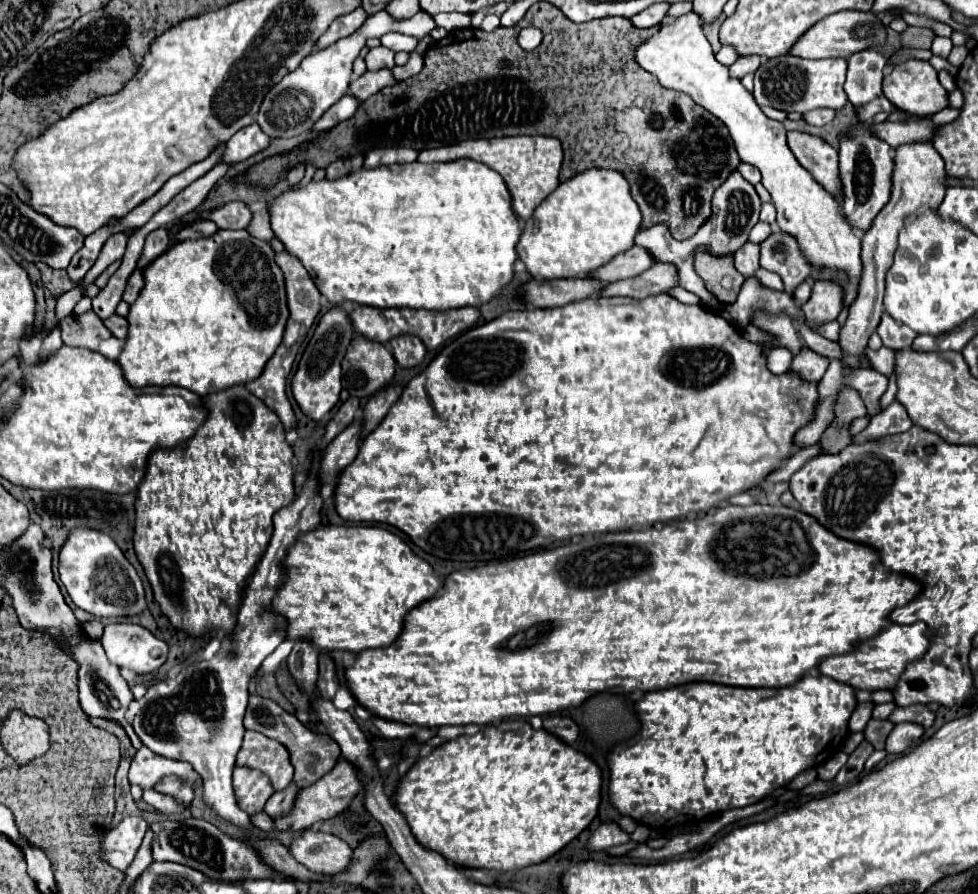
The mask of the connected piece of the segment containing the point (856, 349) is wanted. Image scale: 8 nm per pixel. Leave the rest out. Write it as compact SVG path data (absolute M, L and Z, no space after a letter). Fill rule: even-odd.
M918 141L918 145L900 145L894 149L894 177L892 177L892 193L890 201L882 207L882 211L872 221L870 229L862 237L862 277L858 283L858 295L850 305L850 315L846 325L840 329L840 345L844 349L842 363L848 367L858 367L858 357L864 355L864 347L868 345L868 337L876 331L882 315L882 297L884 297L884 279L890 269L890 261L894 261L894 249L898 247L898 233L908 217L914 217L924 207L938 209L946 195L946 171L944 161L938 157L932 141Z

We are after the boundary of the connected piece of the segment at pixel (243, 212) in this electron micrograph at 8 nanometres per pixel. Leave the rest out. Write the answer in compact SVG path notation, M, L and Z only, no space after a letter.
M242 201L226 203L210 213L210 217L220 229L246 229L252 221L252 211Z

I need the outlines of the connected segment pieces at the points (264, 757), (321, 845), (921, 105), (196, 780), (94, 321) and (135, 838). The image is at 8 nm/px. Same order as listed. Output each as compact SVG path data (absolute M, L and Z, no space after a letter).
M246 729L244 743L236 757L236 767L248 767L264 773L276 793L294 783L294 767L290 763L288 749L258 731Z
M306 831L300 839L292 843L290 853L312 873L336 877L338 873L348 871L354 851L348 843L330 833Z
M908 59L904 63L892 65L884 77L884 95L900 111L910 113L910 115L914 113L918 117L930 117L936 111L948 107L946 89L938 81L938 71L928 61L920 61L920 59Z
M140 747L130 765L130 773L128 773L130 783L142 789L154 789L154 785L164 777L178 777L188 785L192 785L192 789L202 785L202 779L198 777L198 773L194 773L192 765L184 761L172 761L160 757L152 753L148 747Z
M94 313L84 315L70 315L60 323L62 329L62 341L68 347L84 347L90 351L99 352L100 343L112 337L112 333L106 329L104 321Z
M126 817L114 829L108 829L102 841L102 859L120 871L126 871L142 845L144 833L146 821L142 817Z

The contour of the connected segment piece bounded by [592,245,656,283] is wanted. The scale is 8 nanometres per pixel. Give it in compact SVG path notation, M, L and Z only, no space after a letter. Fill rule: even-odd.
M636 245L636 247L628 249L626 253L616 255L610 263L602 265L602 269L596 269L592 273L592 277L612 283L612 281L636 277L638 273L644 273L646 269L650 269L650 265L654 265L654 263L656 263L654 257L650 257L650 253L646 249Z

